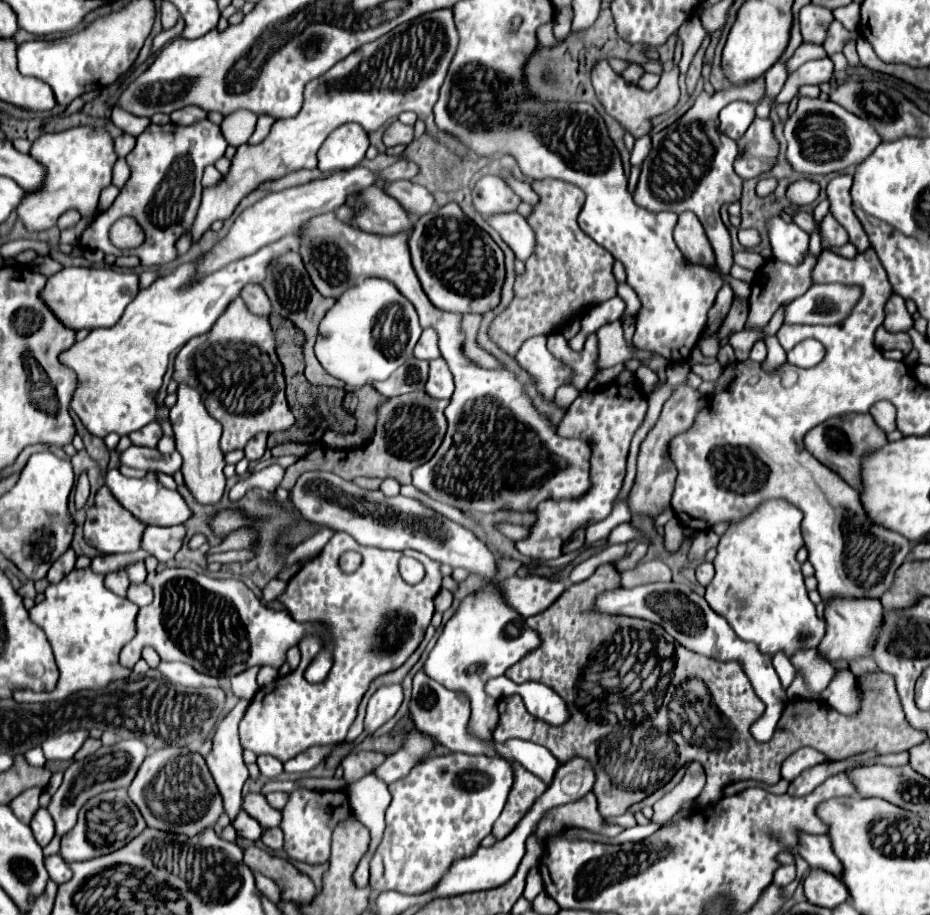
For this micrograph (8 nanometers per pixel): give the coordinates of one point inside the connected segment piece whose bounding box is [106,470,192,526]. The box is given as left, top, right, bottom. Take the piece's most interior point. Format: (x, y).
(149, 500)

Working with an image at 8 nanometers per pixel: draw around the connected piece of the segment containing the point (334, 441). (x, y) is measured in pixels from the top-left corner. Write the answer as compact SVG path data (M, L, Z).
M370 384L348 392L344 396L344 406L348 402L348 412L356 418L356 430L352 434L336 434L336 432L324 432L322 442L330 448L356 448L362 446L364 442L368 442L372 438L374 432L374 416L376 416L376 408L380 402L384 402L386 398L380 396Z

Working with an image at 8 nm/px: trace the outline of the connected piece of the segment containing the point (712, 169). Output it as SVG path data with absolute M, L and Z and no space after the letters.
M762 76L747 86L728 88L716 92L714 96L702 92L694 106L678 122L652 136L652 150L642 162L640 180L634 190L634 202L650 212L694 212L714 248L720 274L730 274L730 268L734 264L730 232L720 218L720 208L726 202L740 200L742 178L732 168L738 156L738 144L732 138L720 134L716 112L736 100L756 104L764 97L765 92L766 85Z

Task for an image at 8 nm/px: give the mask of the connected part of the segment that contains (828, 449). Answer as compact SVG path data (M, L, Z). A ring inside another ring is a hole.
M856 412L828 418L826 422L818 424L816 428L812 428L804 436L806 450L812 452L812 456L818 462L822 462L830 470L834 470L842 480L846 480L854 488L860 486L860 460L862 460L862 456L870 450L884 446L886 442L888 442L886 434L876 426L872 416L870 414L856 414Z

